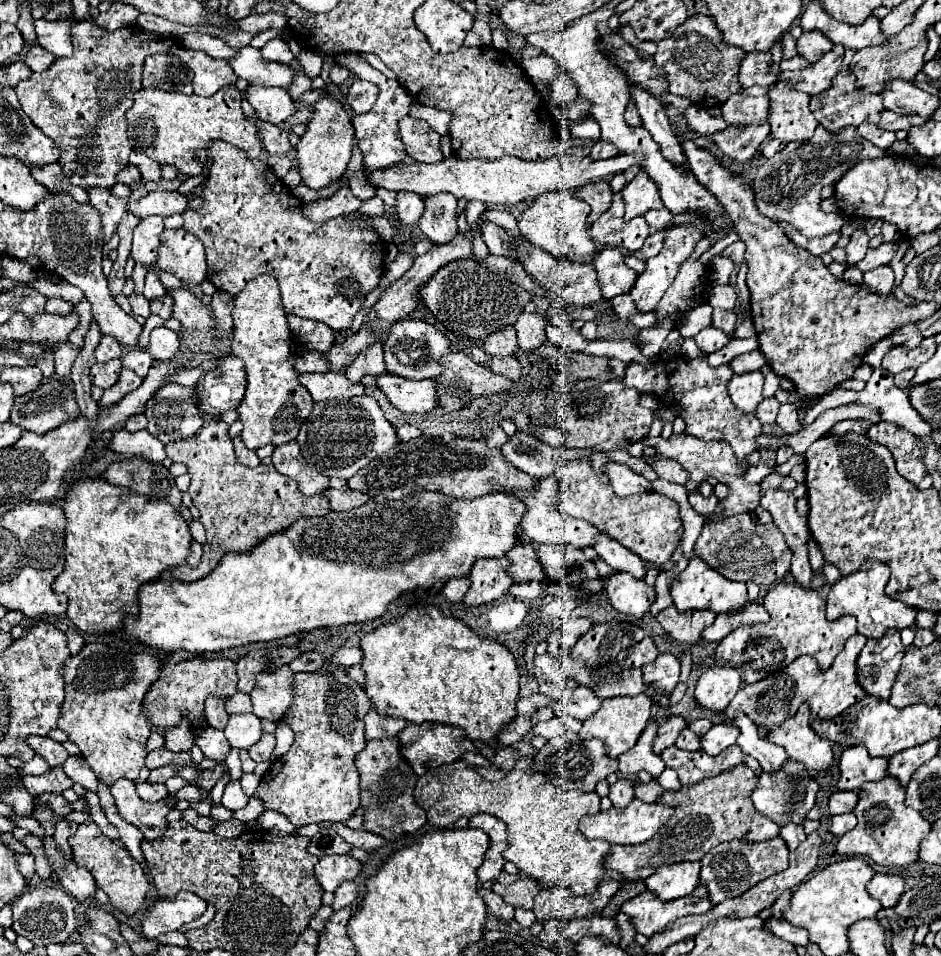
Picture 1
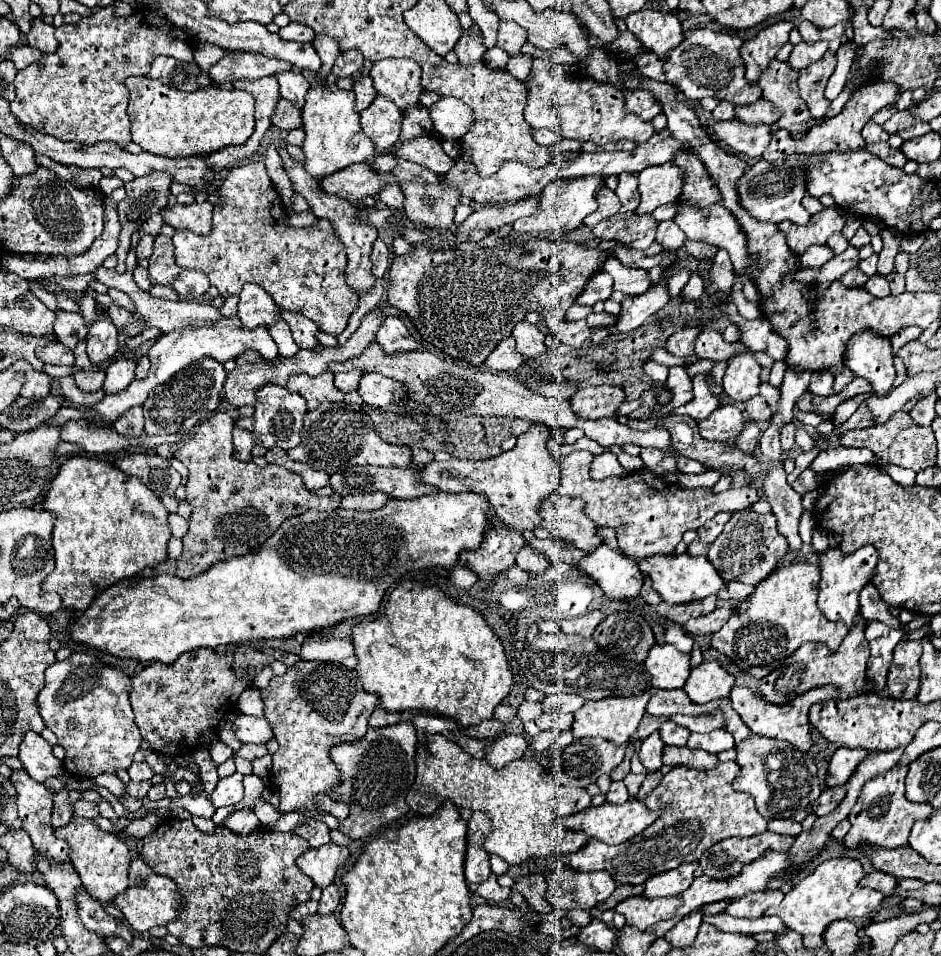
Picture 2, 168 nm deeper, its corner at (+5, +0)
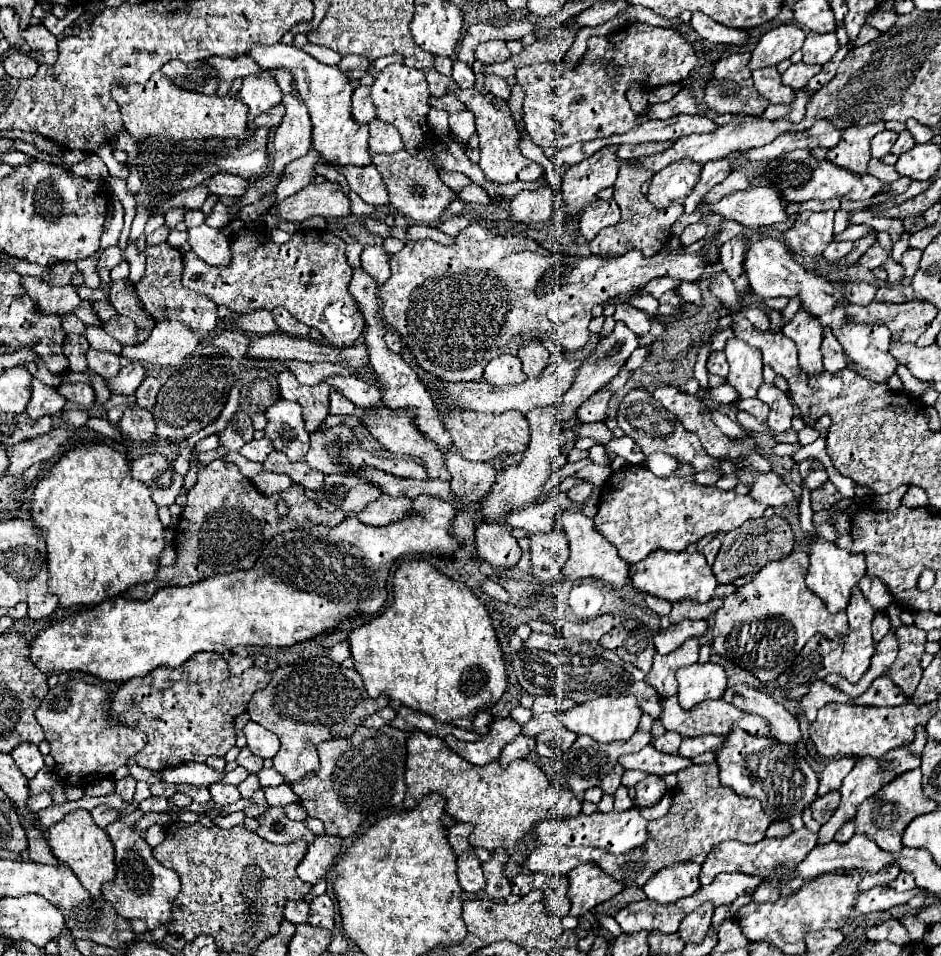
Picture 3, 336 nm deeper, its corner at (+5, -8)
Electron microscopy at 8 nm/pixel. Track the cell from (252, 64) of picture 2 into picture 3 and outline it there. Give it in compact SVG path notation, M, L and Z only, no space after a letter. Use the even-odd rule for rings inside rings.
M277 69L275 71L275 81L277 85L283 89L283 93L291 93L293 91L293 75L285 69Z

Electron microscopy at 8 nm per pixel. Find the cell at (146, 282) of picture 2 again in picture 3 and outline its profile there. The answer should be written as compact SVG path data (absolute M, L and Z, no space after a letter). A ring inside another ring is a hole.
M127 241L127 247L125 247L125 261L131 265L131 273L129 273L129 279L133 283L139 281L139 277L143 275L145 271L145 253L141 253L137 249L137 243L135 241Z

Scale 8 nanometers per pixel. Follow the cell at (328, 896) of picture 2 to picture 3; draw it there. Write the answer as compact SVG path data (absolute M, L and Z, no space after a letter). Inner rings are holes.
M321 895L311 901L311 913L309 913L309 921L307 921L309 925L333 929L333 917L335 917L335 905L329 899L329 895Z

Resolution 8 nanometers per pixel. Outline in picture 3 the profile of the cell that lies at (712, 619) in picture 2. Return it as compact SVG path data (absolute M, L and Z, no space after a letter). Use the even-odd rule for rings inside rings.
M681 621L667 629L653 631L655 649L657 653L667 655L675 651L679 645L683 645L689 637L703 637L705 633L707 633L707 621Z

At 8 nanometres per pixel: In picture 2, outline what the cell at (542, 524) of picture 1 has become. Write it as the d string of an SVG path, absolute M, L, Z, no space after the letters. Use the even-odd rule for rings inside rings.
M533 425L527 433L517 437L517 445L487 461L467 461L467 459L447 459L433 461L423 469L423 481L435 485L447 493L475 491L483 493L491 503L495 515L515 531L535 531L541 527L541 507L549 493L559 485L559 471L555 461L547 451L547 439L551 429L547 425Z

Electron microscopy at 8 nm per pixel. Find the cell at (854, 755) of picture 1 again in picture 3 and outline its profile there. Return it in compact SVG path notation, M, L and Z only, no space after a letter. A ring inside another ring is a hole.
M843 757L843 759L835 759L831 761L819 775L819 791L817 795L825 795L829 791L837 791L839 785L843 783L843 777L847 777L847 773L853 769L855 765L855 757Z

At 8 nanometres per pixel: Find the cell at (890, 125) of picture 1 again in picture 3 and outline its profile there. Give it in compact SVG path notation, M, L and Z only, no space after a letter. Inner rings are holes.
M901 131L901 133L899 133L899 139L897 139L897 143L895 143L895 145L893 145L893 149L891 149L891 153L895 153L895 155L899 157L901 153L909 151L913 145L915 145L915 141L913 141L913 135L911 135L909 131Z

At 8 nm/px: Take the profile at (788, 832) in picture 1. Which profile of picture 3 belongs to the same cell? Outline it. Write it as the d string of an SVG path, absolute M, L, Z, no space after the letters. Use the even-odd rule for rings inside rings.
M773 821L769 827L767 827L767 837L785 837L789 835L793 829L789 825L789 821Z

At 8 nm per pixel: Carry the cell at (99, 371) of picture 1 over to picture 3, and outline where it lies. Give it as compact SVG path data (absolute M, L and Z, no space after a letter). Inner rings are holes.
M61 383L61 385L57 387L57 391L59 391L67 401L79 403L79 405L83 405L83 407L89 407L89 405L95 401L93 387L87 385L87 383Z

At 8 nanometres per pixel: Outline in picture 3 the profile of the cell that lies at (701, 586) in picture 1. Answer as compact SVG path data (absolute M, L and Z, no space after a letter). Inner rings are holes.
M651 551L643 561L637 561L629 567L629 579L635 589L667 599L671 603L681 599L693 599L699 603L707 603L713 597L713 591L717 587L717 579L703 557L703 553L673 553L673 551Z

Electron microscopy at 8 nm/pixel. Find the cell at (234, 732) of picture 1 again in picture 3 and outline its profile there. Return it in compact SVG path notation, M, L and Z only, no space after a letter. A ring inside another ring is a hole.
M249 721L245 725L245 737L247 737L247 747L251 749L253 755L259 755L261 759L273 759L279 751L279 739L267 731L263 725Z

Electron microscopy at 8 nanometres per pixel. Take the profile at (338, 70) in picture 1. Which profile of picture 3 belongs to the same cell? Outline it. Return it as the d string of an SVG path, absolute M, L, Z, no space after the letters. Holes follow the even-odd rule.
M347 55L347 57L341 59L339 69L343 69L343 73L347 73L347 77L355 81L355 79L361 79L367 73L369 65L371 65L369 59L363 57L363 55Z

